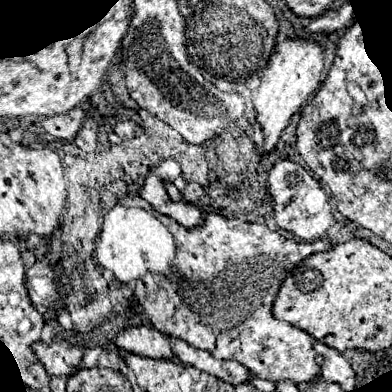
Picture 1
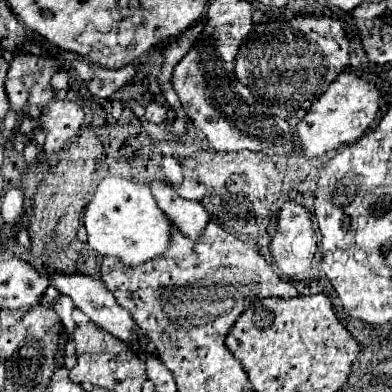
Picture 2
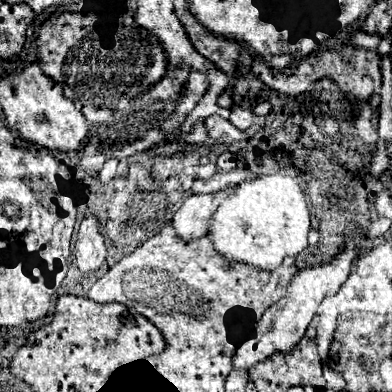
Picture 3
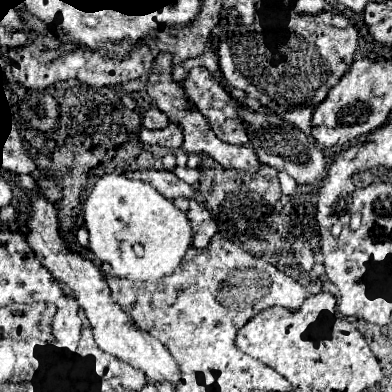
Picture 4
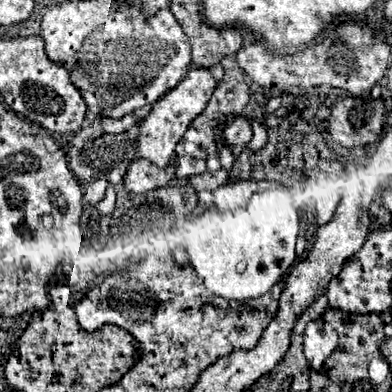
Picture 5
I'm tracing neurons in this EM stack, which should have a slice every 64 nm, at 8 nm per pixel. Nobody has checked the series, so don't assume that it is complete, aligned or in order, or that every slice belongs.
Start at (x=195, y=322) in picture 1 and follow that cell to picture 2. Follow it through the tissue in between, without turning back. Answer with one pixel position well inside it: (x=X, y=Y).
(x=188, y=301)

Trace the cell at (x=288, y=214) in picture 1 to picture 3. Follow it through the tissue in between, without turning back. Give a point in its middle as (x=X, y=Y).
(x=90, y=250)

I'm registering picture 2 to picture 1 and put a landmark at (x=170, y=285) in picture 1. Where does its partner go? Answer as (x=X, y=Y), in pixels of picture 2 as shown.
(x=141, y=267)

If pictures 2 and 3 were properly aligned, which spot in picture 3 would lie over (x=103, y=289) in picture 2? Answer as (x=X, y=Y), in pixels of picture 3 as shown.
(x=293, y=288)

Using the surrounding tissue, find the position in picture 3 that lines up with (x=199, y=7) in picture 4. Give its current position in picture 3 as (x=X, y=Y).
(x=195, y=9)

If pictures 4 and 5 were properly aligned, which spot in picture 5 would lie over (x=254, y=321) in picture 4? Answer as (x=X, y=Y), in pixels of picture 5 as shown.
(x=129, y=333)

